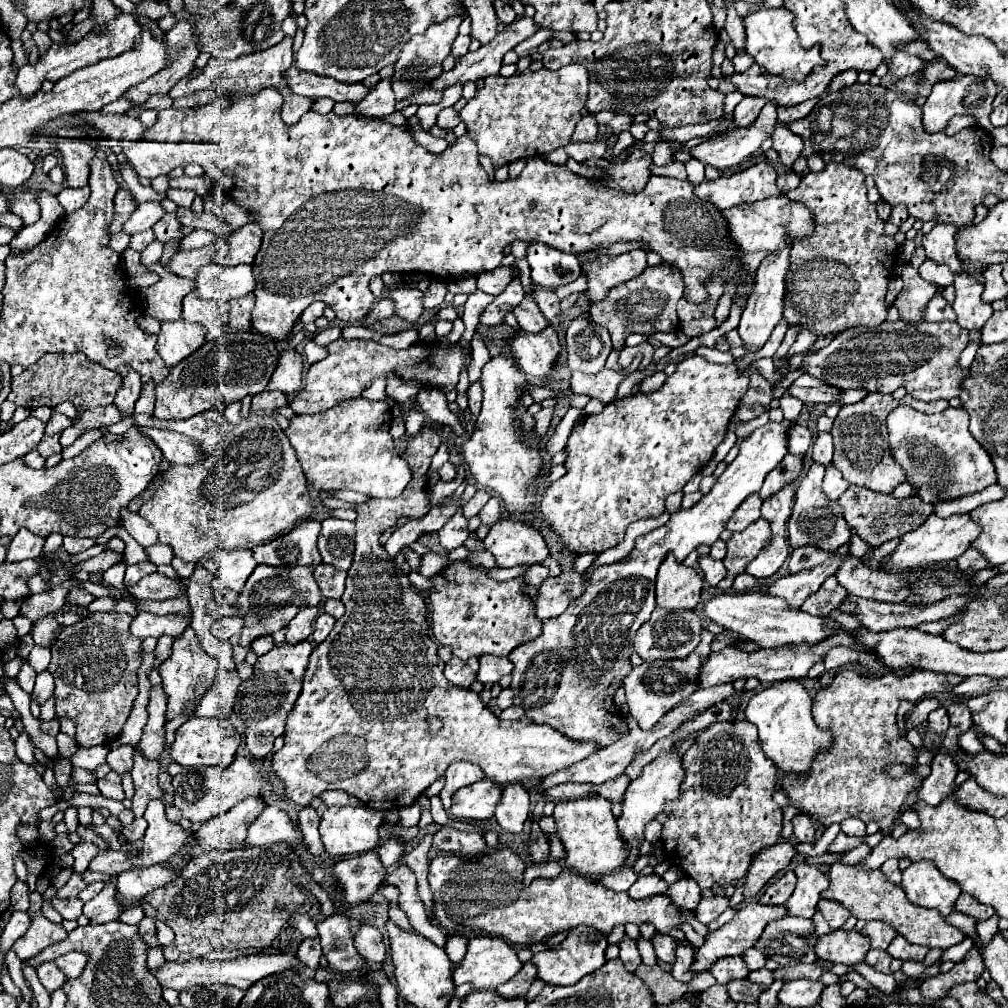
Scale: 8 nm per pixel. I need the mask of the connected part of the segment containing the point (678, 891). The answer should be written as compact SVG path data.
M684 877L678 883L672 883L668 887L666 895L670 897L670 901L674 905L688 905L688 909L692 909L692 911L698 907L698 903L702 899L698 883L694 879L690 879L690 877Z

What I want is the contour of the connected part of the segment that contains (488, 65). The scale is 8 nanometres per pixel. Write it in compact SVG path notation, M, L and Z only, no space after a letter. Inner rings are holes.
M522 17L522 19L514 21L502 33L498 33L490 43L456 59L456 65L452 71L444 71L442 75L438 75L438 79L434 79L434 83L428 83L424 89L444 91L446 87L450 87L454 83L468 83L468 81L484 79L488 75L496 75L500 71L502 57L510 49L514 49L520 41L534 35L536 29L538 27L530 17Z

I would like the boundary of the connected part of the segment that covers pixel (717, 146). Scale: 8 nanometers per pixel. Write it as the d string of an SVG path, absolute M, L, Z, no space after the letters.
M768 101L760 112L758 121L748 129L732 129L710 141L692 147L690 155L704 165L712 165L718 171L732 169L758 153L764 139L772 135L777 119L776 104Z

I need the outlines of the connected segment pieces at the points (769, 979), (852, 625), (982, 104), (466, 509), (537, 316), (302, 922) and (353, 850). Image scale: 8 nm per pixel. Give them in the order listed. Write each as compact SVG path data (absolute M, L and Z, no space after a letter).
M763 967L762 969L750 972L748 979L752 982L762 985L763 990L766 990L773 983L774 976L771 971Z
M833 610L829 616L838 621L847 631L853 631L862 626L861 623L857 621L853 615L850 614L843 614L836 610Z
M956 75L952 81L938 81L932 87L930 97L926 99L926 103L922 105L922 121L924 121L924 129L928 133L938 133L944 131L946 123L950 117L954 115L974 115L976 119L982 119L982 123L986 123L986 119L992 113L992 101L998 95L998 87L996 83L990 83L990 77L976 77L976 75Z
M478 489L478 493L462 507L462 515L466 515L466 519L478 515L478 511L488 503L488 499L490 499L490 493L484 489Z
M534 293L530 297L524 297L522 303L518 307L514 307L514 315L518 319L518 325L526 333L540 333L542 329L546 329L550 325L550 321L544 319L542 313L538 311L538 305L534 301Z
M294 913L294 915L288 919L288 925L290 925L290 927L294 927L294 929L298 929L298 931L304 935L304 939L308 939L308 937L318 937L316 923L314 923L308 915Z
M328 807L320 819L320 839L326 853L332 857L368 853L378 845L378 825L382 821L380 811L372 811L370 807Z

